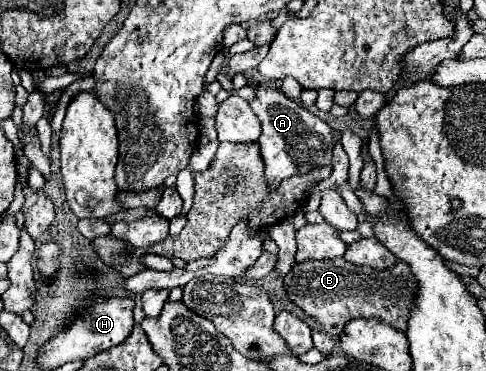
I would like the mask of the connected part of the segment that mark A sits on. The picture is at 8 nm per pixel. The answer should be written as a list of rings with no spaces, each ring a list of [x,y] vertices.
[[[247,78],[247,84],[253,88],[255,98],[249,100],[251,110],[261,120],[261,156],[265,160],[265,176],[269,180],[269,190],[275,190],[277,184],[293,174],[305,174],[313,168],[329,166],[333,160],[333,128],[303,108],[299,102],[289,100],[277,88],[265,88],[257,80]]]

